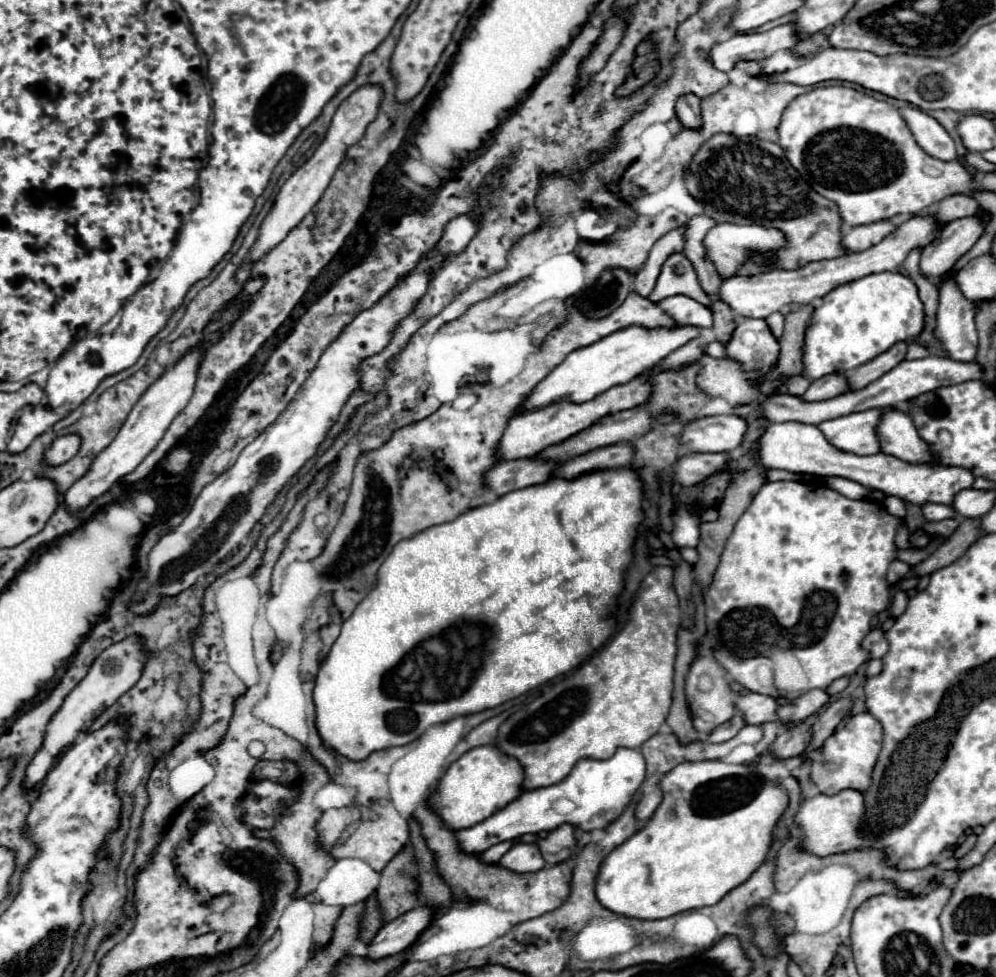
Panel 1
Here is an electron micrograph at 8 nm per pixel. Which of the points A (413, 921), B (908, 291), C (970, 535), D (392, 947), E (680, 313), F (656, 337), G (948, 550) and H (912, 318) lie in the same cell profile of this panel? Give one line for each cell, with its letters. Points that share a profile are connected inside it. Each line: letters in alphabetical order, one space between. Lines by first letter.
A D
B H
C G
E
F

